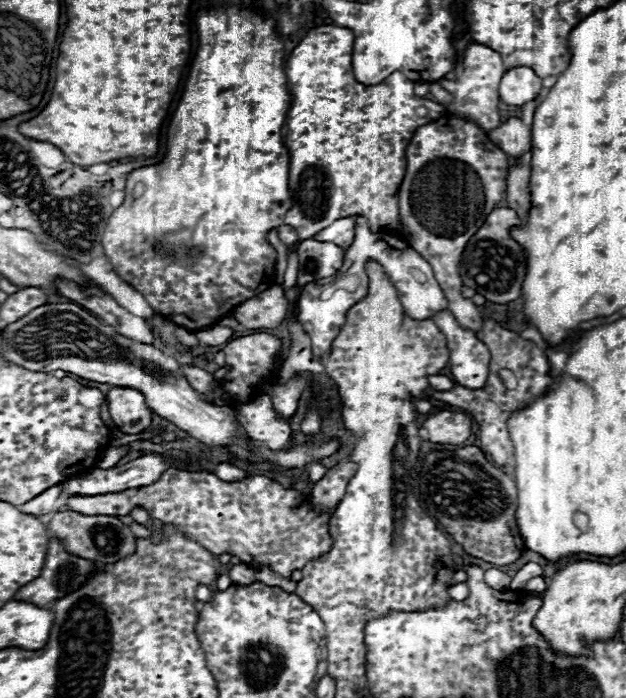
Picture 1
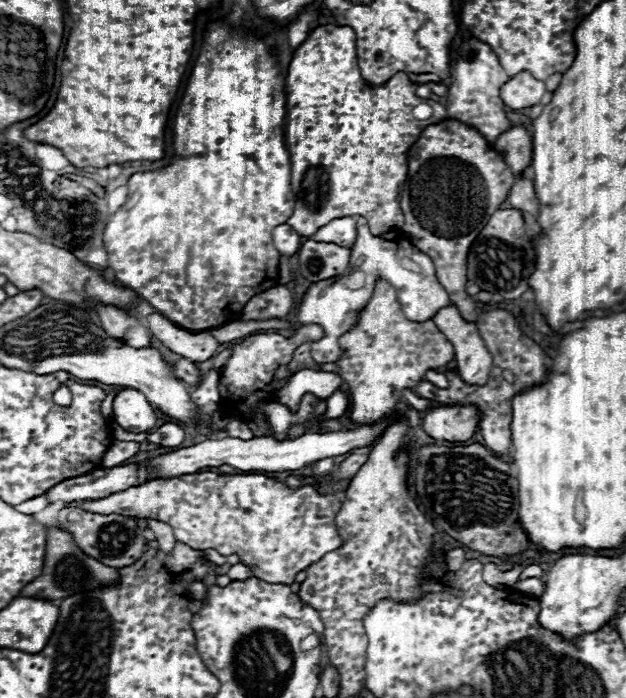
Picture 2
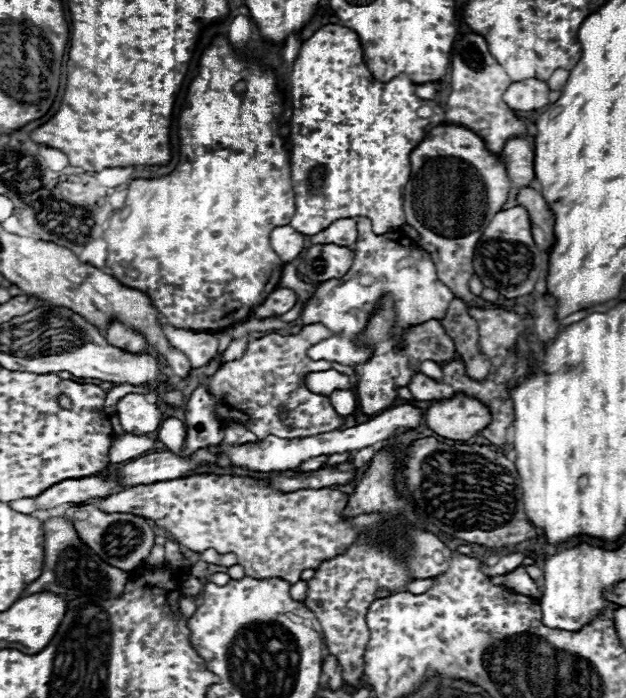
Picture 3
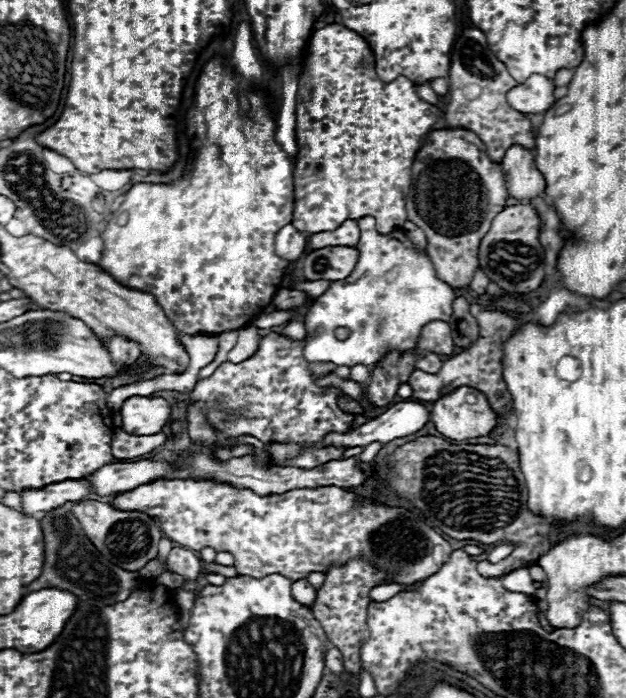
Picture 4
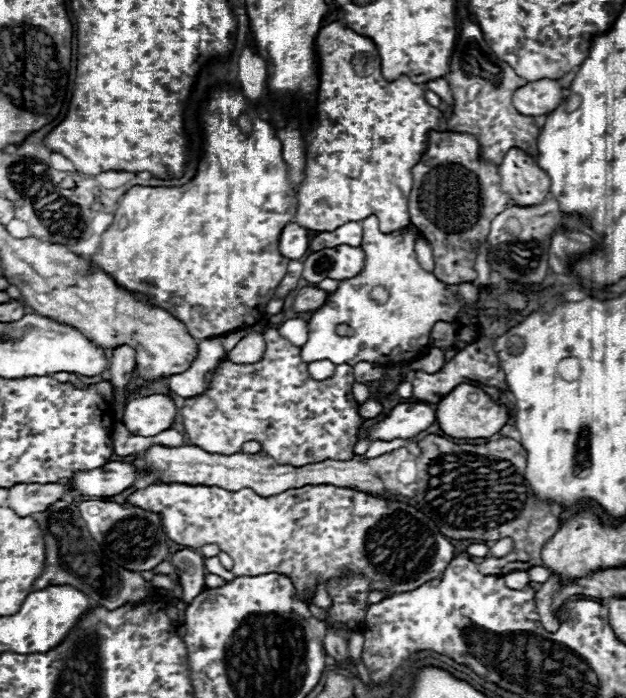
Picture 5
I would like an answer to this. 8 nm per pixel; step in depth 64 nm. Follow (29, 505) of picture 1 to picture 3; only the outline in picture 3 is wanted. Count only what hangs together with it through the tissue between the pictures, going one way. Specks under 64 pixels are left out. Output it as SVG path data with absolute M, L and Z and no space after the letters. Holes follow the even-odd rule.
M22 498L22 500L16 500L16 502L10 502L10 507L16 512L24 512L24 514L36 512L36 502L32 498Z

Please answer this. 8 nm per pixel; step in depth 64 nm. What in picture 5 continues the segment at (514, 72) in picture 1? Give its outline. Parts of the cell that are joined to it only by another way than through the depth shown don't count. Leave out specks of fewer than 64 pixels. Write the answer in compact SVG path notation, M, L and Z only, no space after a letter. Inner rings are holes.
M534 80L512 94L512 104L524 116L542 116L562 102L560 90L562 86L556 80Z

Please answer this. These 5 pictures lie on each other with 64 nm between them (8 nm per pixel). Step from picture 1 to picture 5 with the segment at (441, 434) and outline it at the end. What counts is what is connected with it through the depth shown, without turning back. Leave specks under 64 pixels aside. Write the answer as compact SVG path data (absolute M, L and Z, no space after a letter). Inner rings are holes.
M460 384L436 404L436 422L446 436L452 438L490 438L508 420L508 408L494 402L482 388Z

